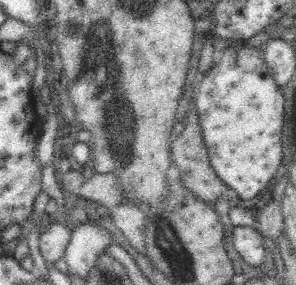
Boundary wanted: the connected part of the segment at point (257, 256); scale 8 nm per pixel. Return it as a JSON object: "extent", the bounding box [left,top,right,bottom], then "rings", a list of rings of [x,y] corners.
{"extent":[235,226,266,266],"rings":[[[257,226],[236,227],[235,247],[243,259],[252,266],[266,263],[266,239]]]}

